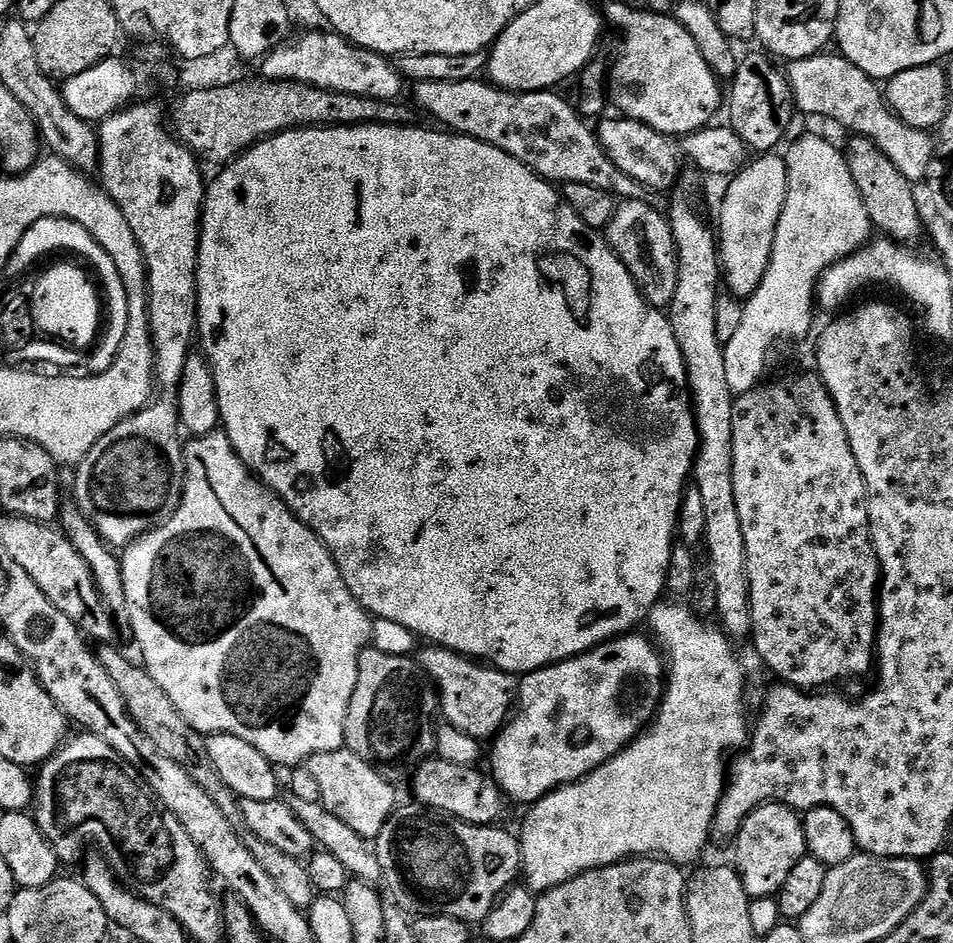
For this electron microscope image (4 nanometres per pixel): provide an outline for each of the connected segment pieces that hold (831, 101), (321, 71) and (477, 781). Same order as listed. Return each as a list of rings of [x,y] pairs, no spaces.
[[[821,54],[793,60],[787,65],[786,75],[788,84],[792,87],[792,99],[795,107],[800,108],[808,116],[825,116],[828,120],[833,120],[836,124],[841,124],[852,134],[870,138],[907,180],[919,182],[920,179],[929,175],[936,155],[936,144],[927,131],[923,128],[915,128],[902,118],[898,118],[896,113],[888,106],[885,93],[881,85],[866,75],[858,66],[854,66],[850,61],[845,60],[839,54]]]
[[[312,32],[301,40],[293,39],[283,46],[274,49],[263,57],[259,65],[260,72],[265,81],[295,82],[298,85],[311,85],[313,88],[323,88],[328,92],[341,92],[342,94],[360,95],[368,99],[380,99],[399,101],[400,91],[406,87],[397,65],[389,57],[381,56],[378,52],[371,52],[368,48],[359,48],[357,44],[349,44],[339,34],[327,34],[323,36],[320,32]]]
[[[429,758],[415,769],[412,788],[426,807],[445,812],[445,817],[465,820],[468,824],[499,825],[504,816],[506,797],[491,775],[484,773],[483,776],[478,769],[452,759]]]

